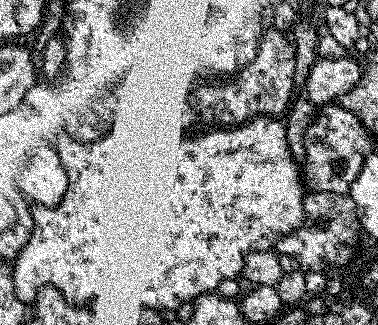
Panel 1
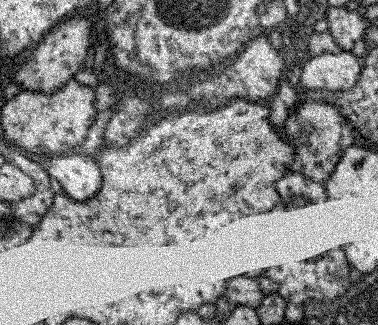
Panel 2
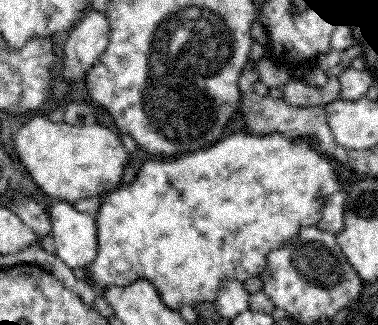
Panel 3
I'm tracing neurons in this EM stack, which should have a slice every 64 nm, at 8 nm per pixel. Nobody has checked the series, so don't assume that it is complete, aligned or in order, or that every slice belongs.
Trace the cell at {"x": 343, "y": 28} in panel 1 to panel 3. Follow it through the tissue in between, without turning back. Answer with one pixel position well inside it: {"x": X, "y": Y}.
{"x": 355, "y": 83}

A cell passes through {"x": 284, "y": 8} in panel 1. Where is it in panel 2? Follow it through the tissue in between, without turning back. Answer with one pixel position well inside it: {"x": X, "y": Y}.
{"x": 277, "y": 14}

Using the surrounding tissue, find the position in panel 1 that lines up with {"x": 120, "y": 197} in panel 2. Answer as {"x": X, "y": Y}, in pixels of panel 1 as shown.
{"x": 84, "y": 197}

